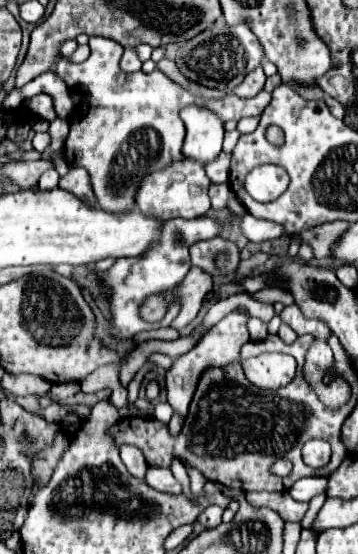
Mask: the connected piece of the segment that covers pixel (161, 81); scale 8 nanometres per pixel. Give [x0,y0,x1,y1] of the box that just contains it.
[56,37,271,213]

